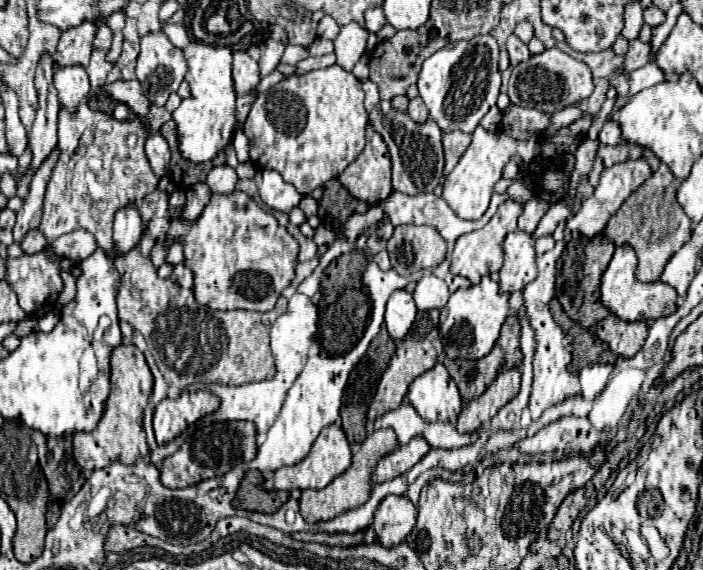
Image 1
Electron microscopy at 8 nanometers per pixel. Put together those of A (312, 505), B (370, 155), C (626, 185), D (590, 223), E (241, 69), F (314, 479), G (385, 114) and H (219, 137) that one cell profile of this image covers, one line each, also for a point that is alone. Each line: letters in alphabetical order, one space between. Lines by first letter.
A
B
C D
E
F
G
H

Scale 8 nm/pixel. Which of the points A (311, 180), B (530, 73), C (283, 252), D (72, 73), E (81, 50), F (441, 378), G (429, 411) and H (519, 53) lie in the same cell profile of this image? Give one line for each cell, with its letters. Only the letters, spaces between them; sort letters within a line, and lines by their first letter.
A
B
C
D
E
F G
H

